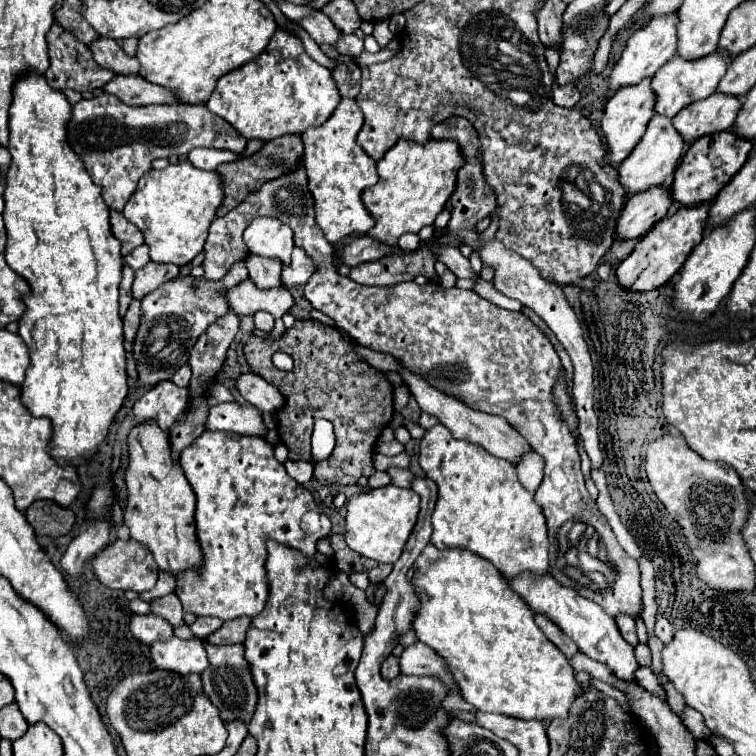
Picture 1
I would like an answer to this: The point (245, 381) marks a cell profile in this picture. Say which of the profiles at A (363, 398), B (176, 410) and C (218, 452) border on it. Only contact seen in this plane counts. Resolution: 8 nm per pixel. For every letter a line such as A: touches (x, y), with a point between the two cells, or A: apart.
A: touches (273, 386)
B: apart
C: apart

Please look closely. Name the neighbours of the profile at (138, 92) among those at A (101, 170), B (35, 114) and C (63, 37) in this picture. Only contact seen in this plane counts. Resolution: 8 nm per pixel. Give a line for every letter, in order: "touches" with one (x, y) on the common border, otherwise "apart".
A: touches (137, 105)
B: apart
C: touches (108, 81)

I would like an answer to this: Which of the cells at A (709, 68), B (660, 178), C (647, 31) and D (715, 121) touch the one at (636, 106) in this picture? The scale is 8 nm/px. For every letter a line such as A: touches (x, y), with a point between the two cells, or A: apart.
A: touches (654, 95)
B: touches (638, 142)
C: touches (629, 85)
D: apart

